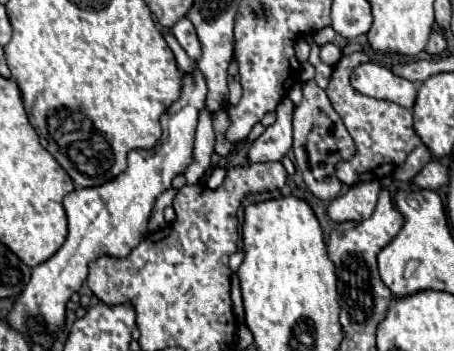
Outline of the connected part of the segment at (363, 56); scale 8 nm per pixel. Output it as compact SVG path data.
M363 51L343 55L339 59L339 63L333 67L333 75L331 75L331 81L327 87L327 95L331 99L333 109L343 119L349 135L355 141L355 155L349 161L337 163L337 167L335 167L337 179L343 181L345 185L355 185L359 181L373 181L373 179L387 177L421 143L421 139L413 127L411 111L407 111L405 107L399 107L395 103L389 103L389 101L367 97L363 93L357 93L357 89L353 89L353 85L351 85L353 69L357 69L357 65L369 63L369 61L371 61L369 55Z

